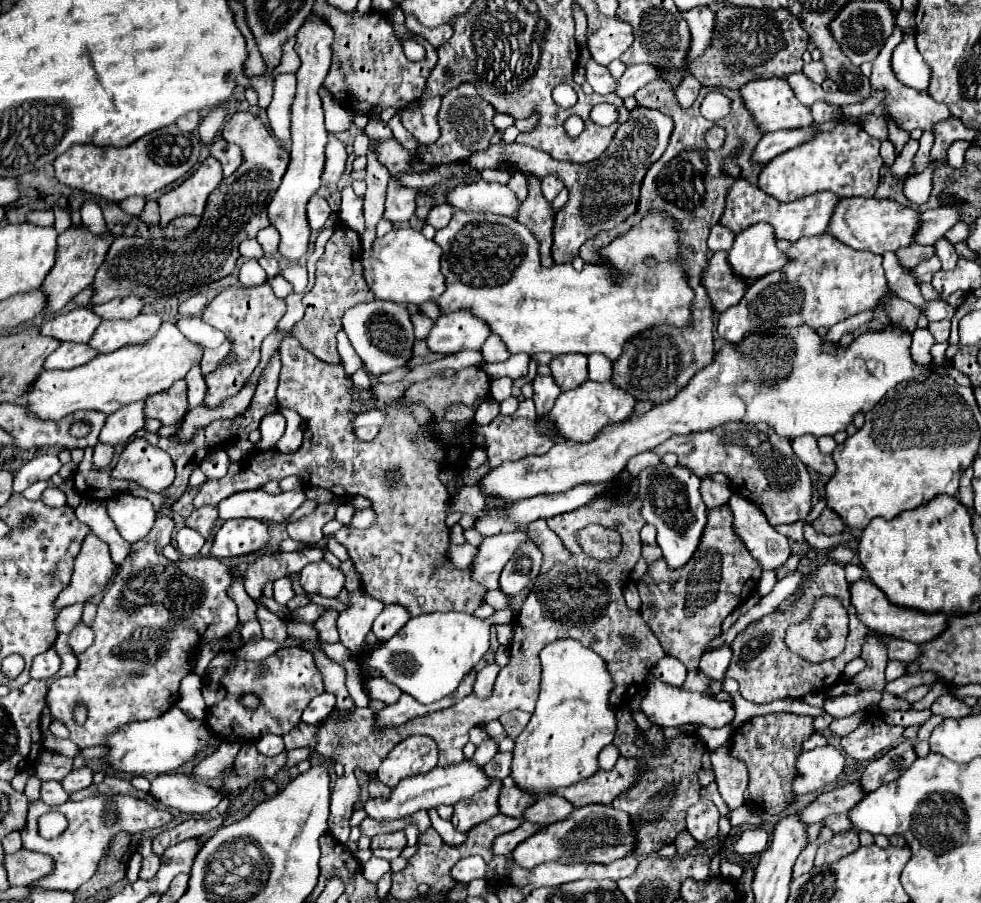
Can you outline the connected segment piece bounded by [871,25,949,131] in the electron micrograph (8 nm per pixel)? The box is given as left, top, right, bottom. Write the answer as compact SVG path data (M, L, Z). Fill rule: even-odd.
M895 25L895 31L891 33L891 39L887 39L887 43L883 45L883 51L877 55L877 59L873 61L873 65L879 65L879 69L877 67L873 67L873 73L871 73L871 95L875 95L877 91L883 91L885 93L885 97L883 97L883 101L879 103L879 113L883 115L883 117L889 117L889 119L893 119L897 125L899 125L899 113L903 113L903 125L899 125L899 127L903 127L905 131L913 131L915 127L931 127L935 121L939 121L939 119L943 119L943 113L941 111L949 111L943 103L937 103L937 101L933 101L927 93L921 93L921 91L915 91L915 89L911 89L911 87L907 87L907 85L903 85L897 77L895 77L895 73L893 73L893 69L891 69L891 53L893 53L893 49L901 43L901 39L903 39L903 29L899 27L899 25Z

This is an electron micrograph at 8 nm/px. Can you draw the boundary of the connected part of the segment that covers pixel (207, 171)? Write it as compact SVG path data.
M207 157L189 179L185 179L177 189L167 191L157 199L161 213L159 225L167 227L175 217L181 215L203 215L209 193L221 181L221 165L215 161L215 157Z

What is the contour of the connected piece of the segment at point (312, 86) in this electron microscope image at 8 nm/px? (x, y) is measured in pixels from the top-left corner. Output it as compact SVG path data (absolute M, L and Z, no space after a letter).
M309 15L303 23L303 27L297 31L297 43L295 51L301 59L301 67L295 73L297 75L297 95L291 107L291 163L287 167L287 173L283 177L283 183L279 191L275 193L271 205L269 205L269 219L271 225L281 233L279 253L285 259L299 259L305 255L309 245L309 223L305 215L307 201L317 193L321 185L321 173L325 167L325 145L327 145L327 129L323 125L323 107L319 99L319 87L323 85L329 65L331 65L331 43L333 43L333 31L331 27L317 15Z

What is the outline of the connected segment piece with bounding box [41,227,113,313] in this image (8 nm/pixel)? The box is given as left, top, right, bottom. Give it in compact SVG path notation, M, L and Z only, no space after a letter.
M69 227L65 233L61 233L57 237L57 255L55 255L55 267L49 271L47 279L43 281L43 293L47 297L47 307L45 313L57 313L61 311L79 291L83 291L87 285L93 283L95 271L99 269L99 265L103 263L109 245L111 245L113 237L95 237L91 235L85 227L81 229L73 229Z

